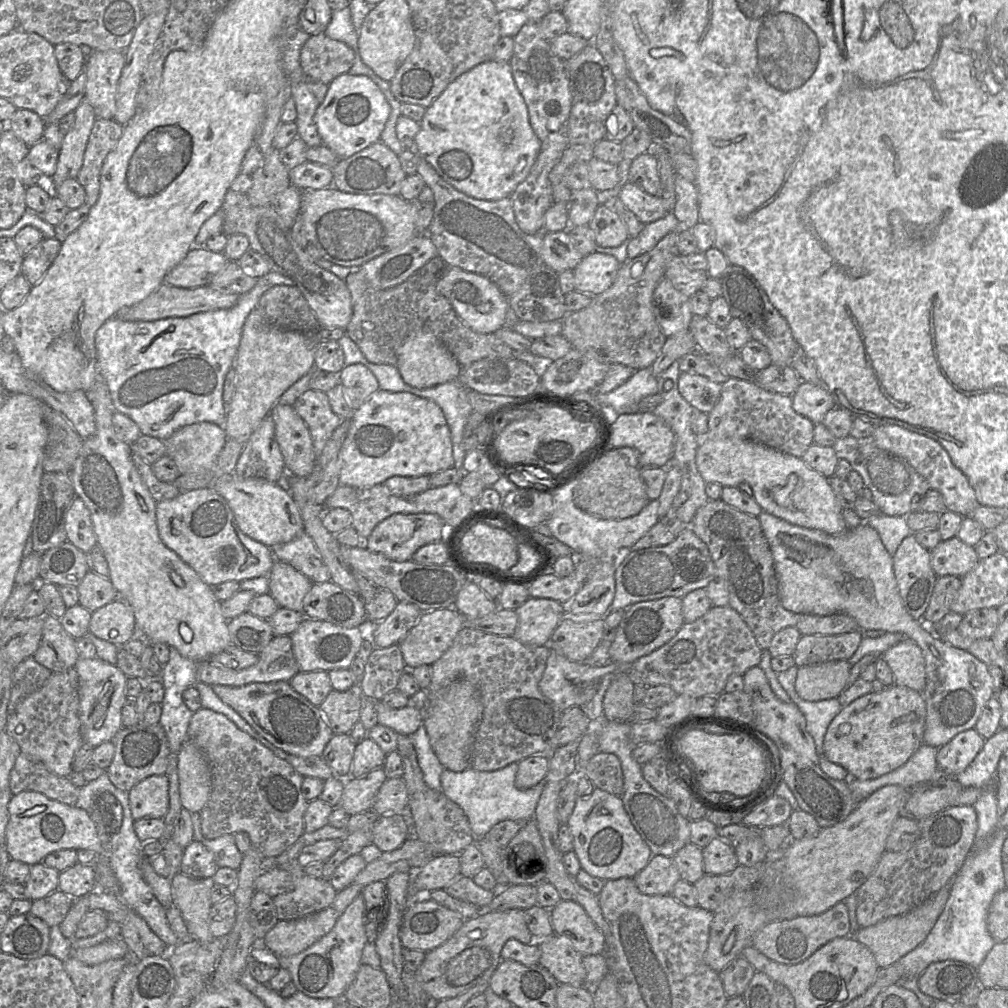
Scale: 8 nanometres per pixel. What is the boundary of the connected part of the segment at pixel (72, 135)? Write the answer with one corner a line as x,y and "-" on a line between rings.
86,99
79,104
74,114
74,125
64,136
56,170
49,181
51,186
57,186
66,179
76,178
83,165
88,139
97,117
94,108

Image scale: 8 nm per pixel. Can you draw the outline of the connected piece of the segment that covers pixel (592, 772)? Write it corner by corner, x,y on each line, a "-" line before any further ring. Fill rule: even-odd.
598,752
579,769
595,788
620,796
623,789
623,772
619,758
612,753

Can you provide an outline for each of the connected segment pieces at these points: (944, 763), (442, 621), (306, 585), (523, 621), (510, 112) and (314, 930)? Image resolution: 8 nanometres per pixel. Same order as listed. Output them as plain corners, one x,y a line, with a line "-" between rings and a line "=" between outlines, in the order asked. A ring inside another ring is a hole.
974,728
958,733
938,748
936,760
939,767
946,776
956,776
974,761
985,741
=
454,607
422,612
416,624
398,644
408,669
432,665
449,649
464,626
464,616
=
275,560
267,575
269,594
279,607
302,612
303,599
312,587
312,581
290,564
=
529,597
515,612
518,622
512,637
528,646
548,645
554,630
565,617
565,607
546,598
=
489,60
460,75
426,108
419,124
420,130
414,138
416,152
445,182
479,200
496,201
509,197
530,173
541,148
508,62
=
327,907
302,918
279,920
265,935
264,945
276,956
296,955
326,935
341,914
333,907

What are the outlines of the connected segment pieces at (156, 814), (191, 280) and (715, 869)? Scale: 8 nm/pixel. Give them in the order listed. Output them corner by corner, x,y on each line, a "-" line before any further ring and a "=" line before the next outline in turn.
166,774
145,778
129,792
129,805
134,820
164,819
169,810
169,780
=
194,245
185,258
166,274
164,283
180,288
207,286
228,262
224,253
211,252
204,245
=
718,836
702,849
702,853
704,872
709,875
725,875
739,865
735,848

